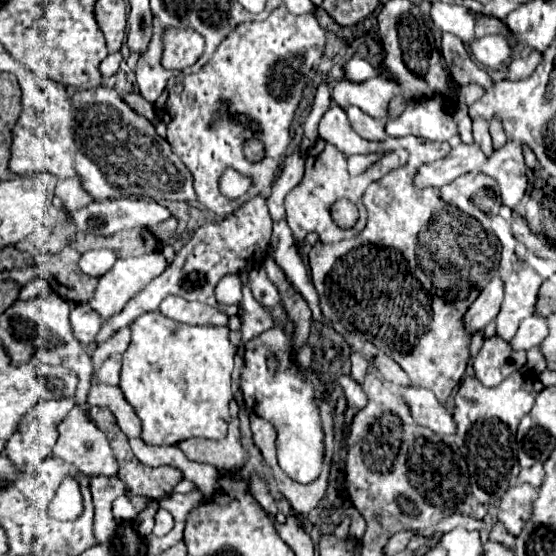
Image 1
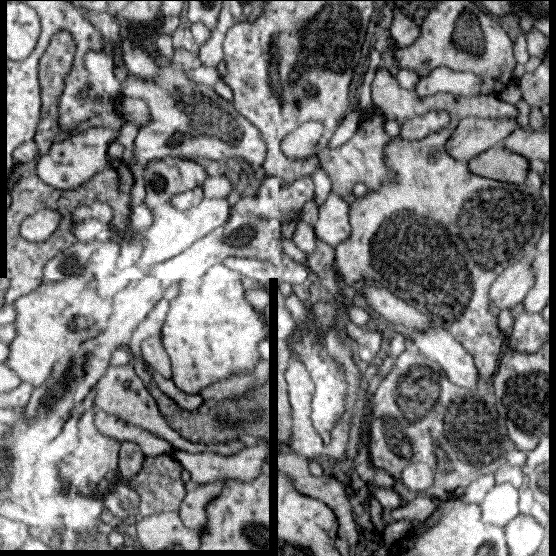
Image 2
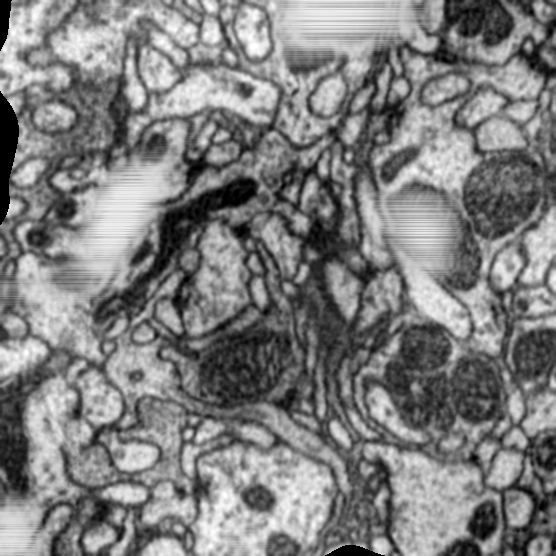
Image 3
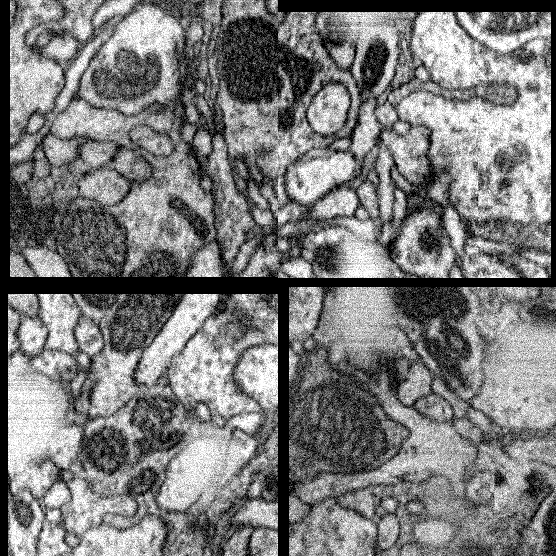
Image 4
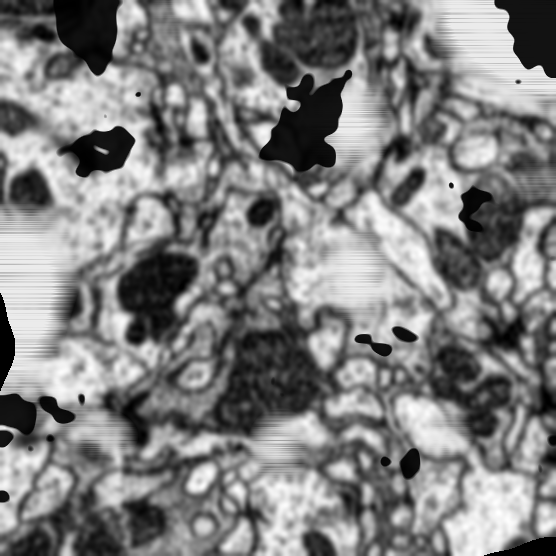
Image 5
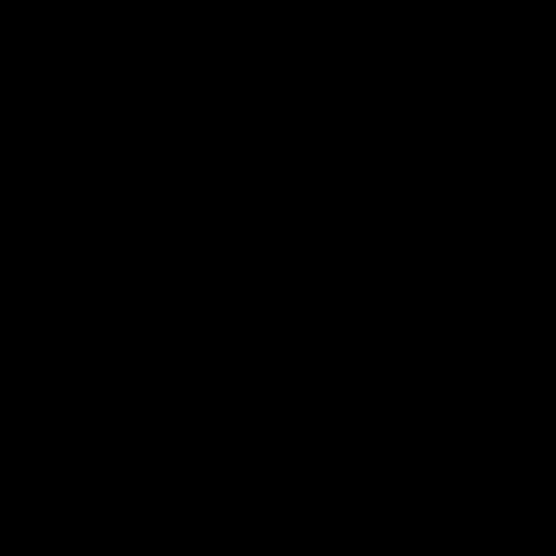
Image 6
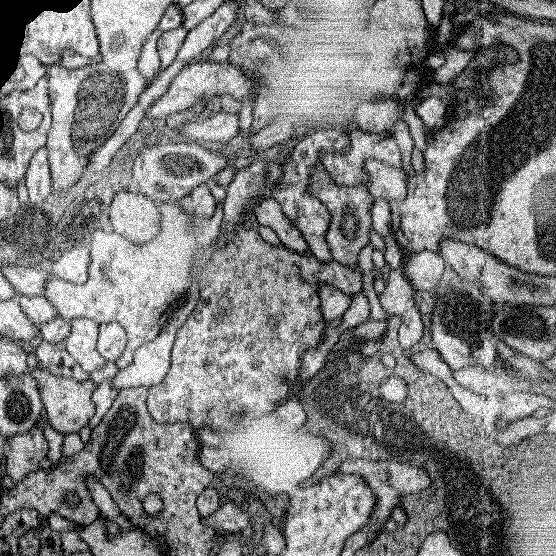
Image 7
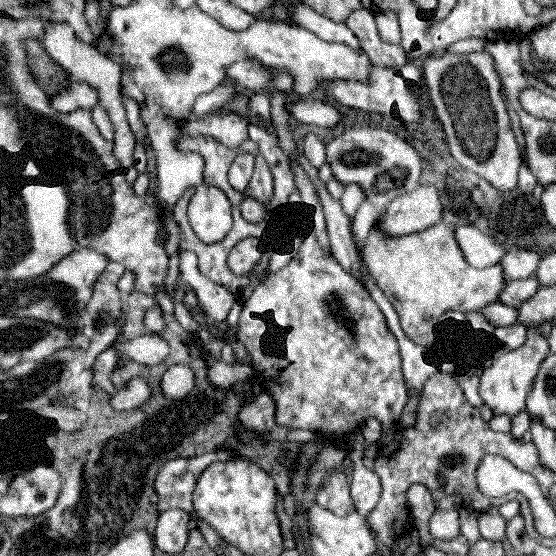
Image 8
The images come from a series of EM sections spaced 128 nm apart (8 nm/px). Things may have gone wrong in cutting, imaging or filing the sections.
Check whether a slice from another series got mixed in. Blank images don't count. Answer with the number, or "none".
none

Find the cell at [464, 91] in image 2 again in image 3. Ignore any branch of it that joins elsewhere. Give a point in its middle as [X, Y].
[412, 35]

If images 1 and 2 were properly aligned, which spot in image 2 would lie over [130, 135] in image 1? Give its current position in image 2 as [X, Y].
[191, 91]

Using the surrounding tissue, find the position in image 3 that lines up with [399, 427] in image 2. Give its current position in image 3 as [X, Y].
[405, 389]

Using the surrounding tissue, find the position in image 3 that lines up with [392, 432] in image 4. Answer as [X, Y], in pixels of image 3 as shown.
[187, 356]

